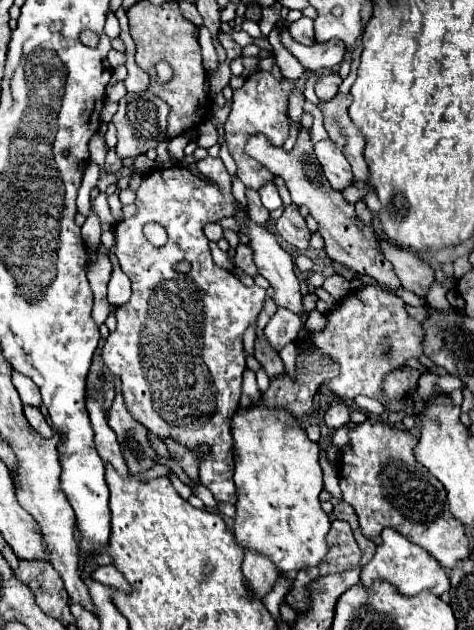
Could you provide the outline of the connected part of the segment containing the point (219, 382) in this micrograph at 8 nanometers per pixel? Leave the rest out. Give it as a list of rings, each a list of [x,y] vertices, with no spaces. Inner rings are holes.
[[[206,157],[206,159],[202,159],[200,165],[198,165],[198,169],[200,169],[200,173],[212,177],[216,185],[210,185],[210,183],[200,181],[200,179],[198,179],[190,169],[186,169],[186,167],[172,167],[172,169],[160,169],[160,171],[156,169],[156,171],[152,171],[150,175],[146,175],[146,177],[142,179],[140,187],[136,189],[136,191],[138,191],[138,215],[134,215],[134,217],[130,217],[130,219],[122,219],[122,221],[116,225],[116,251],[114,251],[114,253],[116,253],[116,257],[118,257],[118,261],[120,261],[122,271],[124,271],[124,273],[130,277],[130,281],[132,281],[132,297],[130,297],[128,303],[124,303],[122,307],[118,307],[118,313],[116,313],[116,317],[118,317],[118,329],[108,335],[106,345],[104,345],[104,349],[102,349],[102,359],[104,359],[104,365],[106,365],[114,375],[120,375],[120,379],[122,379],[122,397],[124,397],[124,401],[126,401],[126,409],[130,409],[130,415],[132,415],[136,421],[140,421],[150,433],[154,433],[154,435],[158,435],[158,437],[170,437],[170,439],[178,441],[180,445],[184,445],[184,447],[188,447],[188,449],[198,449],[200,445],[208,445],[208,447],[210,447],[210,453],[198,459],[198,461],[200,461],[200,463],[198,463],[198,469],[200,469],[200,473],[198,473],[200,483],[204,483],[204,485],[212,491],[212,495],[214,495],[216,501],[234,503],[234,501],[236,501],[236,487],[234,487],[234,479],[232,479],[232,475],[234,475],[232,435],[230,435],[228,431],[230,431],[232,415],[236,413],[236,409],[238,409],[238,405],[240,405],[242,373],[244,373],[244,369],[246,369],[242,333],[248,329],[250,323],[256,321],[258,313],[262,311],[264,299],[266,299],[266,291],[260,289],[260,287],[256,287],[256,285],[252,285],[252,287],[242,285],[240,279],[236,279],[230,271],[218,267],[218,265],[212,261],[210,247],[208,247],[208,239],[206,239],[206,235],[204,235],[204,225],[206,225],[206,223],[216,223],[216,221],[220,221],[220,219],[224,219],[224,217],[232,217],[232,215],[234,215],[232,177],[228,175],[228,171],[226,171],[226,167],[224,167],[224,163],[222,163],[220,157],[216,157],[216,159],[214,159],[214,157]],[[148,221],[156,221],[156,223],[160,223],[160,225],[166,229],[168,241],[166,241],[164,247],[154,247],[154,245],[144,237],[142,227],[144,227],[144,223],[148,223]],[[182,259],[184,259],[184,261],[190,261],[190,265],[192,265],[190,273],[186,273],[186,275],[178,275],[178,273],[172,269],[172,265],[178,263],[178,261],[182,261]]]

